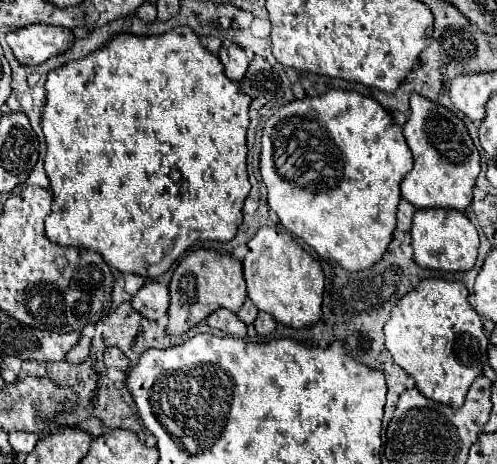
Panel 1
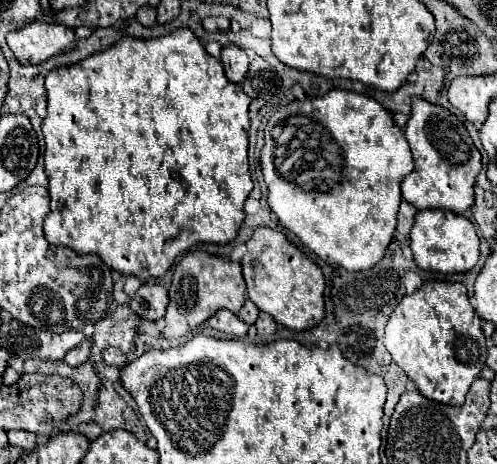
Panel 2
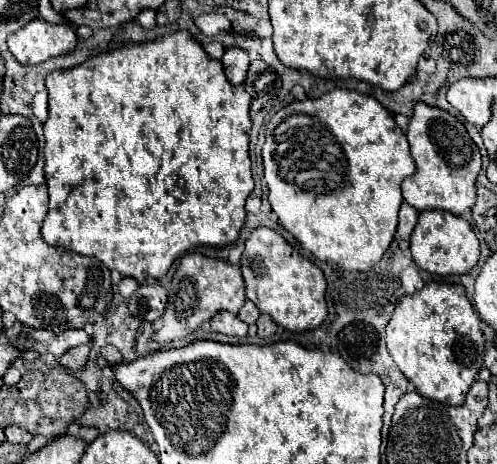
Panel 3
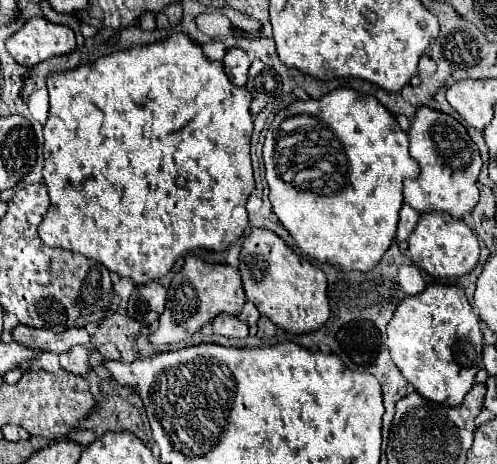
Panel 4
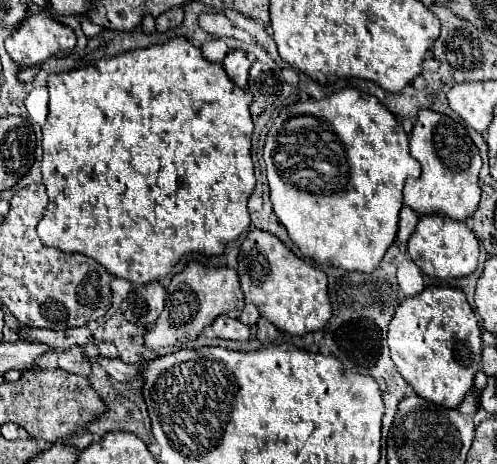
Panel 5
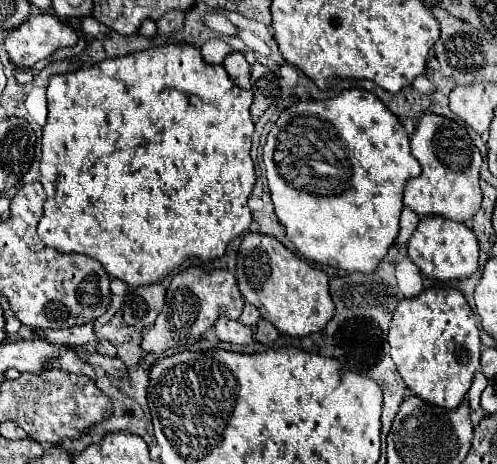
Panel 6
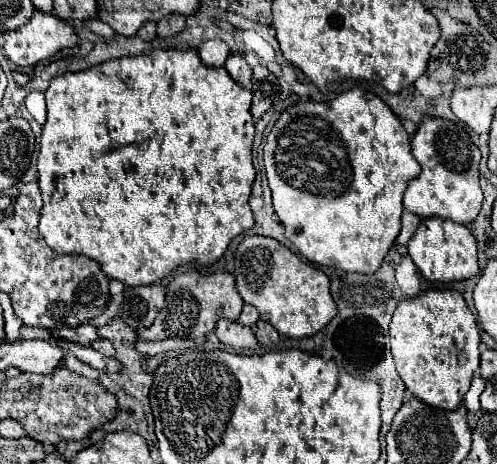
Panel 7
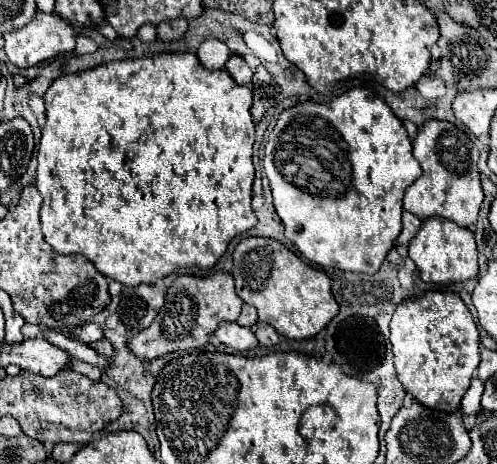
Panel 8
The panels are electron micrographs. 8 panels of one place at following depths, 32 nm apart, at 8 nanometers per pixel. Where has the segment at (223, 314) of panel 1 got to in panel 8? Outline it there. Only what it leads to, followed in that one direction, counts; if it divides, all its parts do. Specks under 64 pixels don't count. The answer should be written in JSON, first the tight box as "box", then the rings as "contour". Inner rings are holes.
{"box":[214,322,258,350],"contour":[[[220,322],[218,330],[214,334],[224,346],[230,346],[234,350],[252,350],[258,344],[254,332],[236,322]]]}

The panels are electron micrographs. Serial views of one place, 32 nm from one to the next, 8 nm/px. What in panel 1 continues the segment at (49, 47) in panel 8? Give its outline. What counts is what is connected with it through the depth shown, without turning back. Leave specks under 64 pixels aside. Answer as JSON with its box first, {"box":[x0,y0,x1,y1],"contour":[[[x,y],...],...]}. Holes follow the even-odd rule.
{"box":[6,24,74,66],"contour":[[[30,24],[6,34],[6,42],[12,48],[16,60],[24,66],[36,66],[46,62],[50,56],[66,52],[74,36],[68,28]]]}

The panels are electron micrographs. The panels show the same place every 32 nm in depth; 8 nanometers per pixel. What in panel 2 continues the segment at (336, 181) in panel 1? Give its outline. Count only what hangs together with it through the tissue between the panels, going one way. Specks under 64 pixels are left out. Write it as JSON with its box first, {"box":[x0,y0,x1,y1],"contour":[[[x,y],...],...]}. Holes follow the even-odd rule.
{"box":[260,90,414,272],"contour":[[[330,90],[318,98],[290,102],[272,114],[264,128],[260,164],[268,186],[270,210],[278,216],[280,224],[298,236],[318,258],[350,272],[370,270],[382,260],[396,228],[396,214],[402,202],[400,182],[412,172],[414,158],[402,128],[374,98],[348,90]],[[292,116],[304,116],[310,122],[300,126],[288,124]]]}

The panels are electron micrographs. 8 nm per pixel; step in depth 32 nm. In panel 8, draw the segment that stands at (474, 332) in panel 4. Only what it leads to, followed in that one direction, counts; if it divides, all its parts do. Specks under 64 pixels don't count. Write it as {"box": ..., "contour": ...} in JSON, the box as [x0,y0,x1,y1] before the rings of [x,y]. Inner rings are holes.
{"box":[390,290,480,412],"contour":[[[428,290],[420,298],[400,302],[390,322],[390,342],[406,392],[428,408],[456,412],[480,362],[478,328],[460,294]]]}

